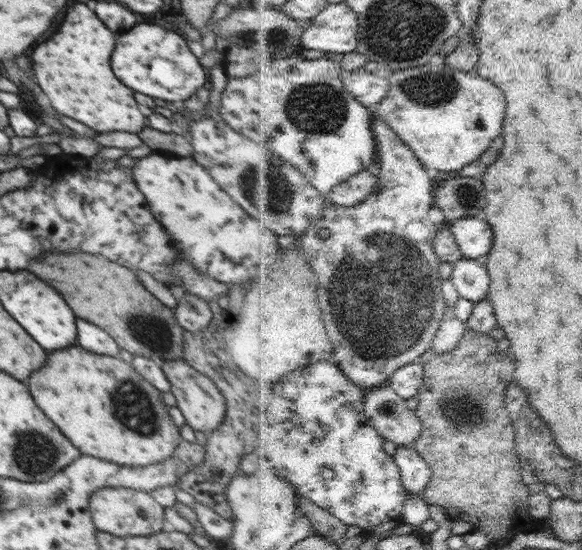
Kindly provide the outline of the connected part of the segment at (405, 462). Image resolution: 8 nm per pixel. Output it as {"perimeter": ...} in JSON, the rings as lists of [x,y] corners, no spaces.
{"perimeter":[[[397,447],[395,458],[399,466],[403,468],[403,480],[407,484],[409,493],[424,496],[434,475],[431,464],[415,447]]]}

